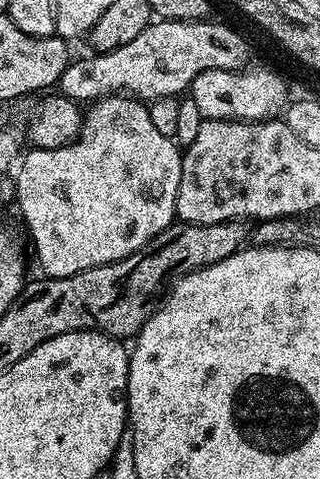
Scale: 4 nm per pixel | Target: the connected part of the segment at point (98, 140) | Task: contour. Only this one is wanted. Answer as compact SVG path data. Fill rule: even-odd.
M106 95L94 102L84 112L81 120L81 132L72 143L59 149L39 149L33 147L24 152L17 171L17 207L21 210L21 219L33 238L33 251L37 254L37 263L41 266L40 274L50 279L71 277L75 273L83 273L87 269L95 269L99 265L107 265L119 261L123 257L133 255L153 242L153 238L161 231L173 226L177 213L177 194L179 181L182 180L182 152L170 136L159 133L149 116L149 108L142 100L128 95Z

